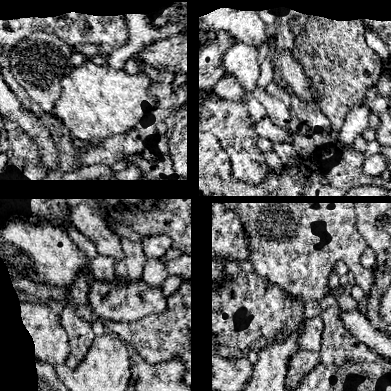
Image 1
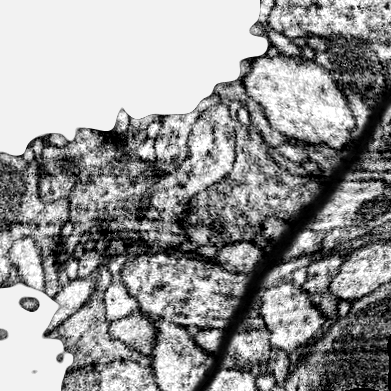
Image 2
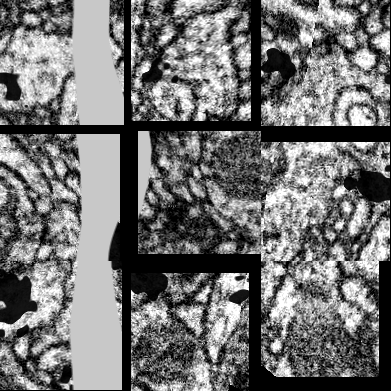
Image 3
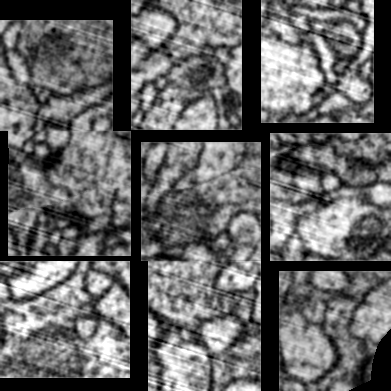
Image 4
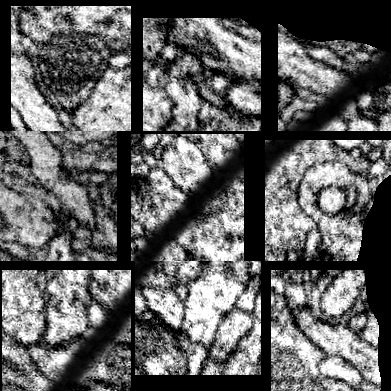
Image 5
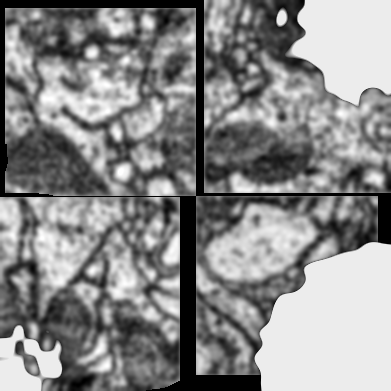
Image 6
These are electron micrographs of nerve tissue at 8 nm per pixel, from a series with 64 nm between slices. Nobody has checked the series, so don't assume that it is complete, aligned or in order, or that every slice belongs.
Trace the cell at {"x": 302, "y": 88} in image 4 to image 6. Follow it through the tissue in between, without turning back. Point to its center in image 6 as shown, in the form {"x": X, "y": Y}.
{"x": 265, "y": 240}

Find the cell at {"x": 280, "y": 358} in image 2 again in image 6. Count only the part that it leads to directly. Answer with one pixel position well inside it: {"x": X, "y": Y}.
{"x": 141, "y": 123}

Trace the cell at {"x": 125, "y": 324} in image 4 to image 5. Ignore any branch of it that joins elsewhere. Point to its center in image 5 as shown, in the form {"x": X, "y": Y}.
{"x": 226, "y": 340}

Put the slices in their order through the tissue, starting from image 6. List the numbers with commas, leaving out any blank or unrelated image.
6, 3, 5, 1, 2, 4

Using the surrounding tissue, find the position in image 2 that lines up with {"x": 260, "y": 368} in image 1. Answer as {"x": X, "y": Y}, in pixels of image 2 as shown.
{"x": 181, "y": 334}

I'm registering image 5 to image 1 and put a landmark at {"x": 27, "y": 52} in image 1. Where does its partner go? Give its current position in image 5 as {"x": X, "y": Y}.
{"x": 60, "y": 55}

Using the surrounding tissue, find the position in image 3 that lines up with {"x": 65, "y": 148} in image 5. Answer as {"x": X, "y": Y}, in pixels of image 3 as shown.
{"x": 10, "y": 115}

